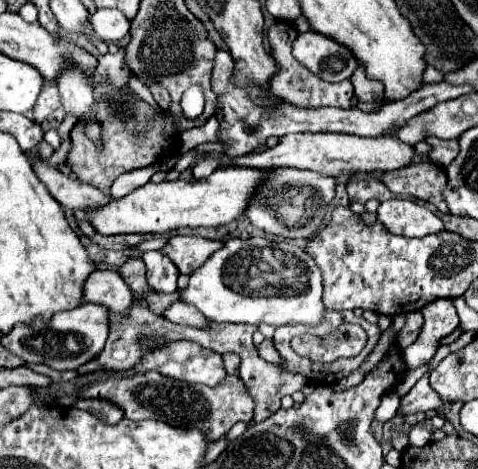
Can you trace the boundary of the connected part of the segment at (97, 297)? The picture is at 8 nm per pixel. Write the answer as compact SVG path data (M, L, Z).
M92 271L84 281L84 301L104 305L116 313L126 311L132 305L132 291L124 285L116 271Z

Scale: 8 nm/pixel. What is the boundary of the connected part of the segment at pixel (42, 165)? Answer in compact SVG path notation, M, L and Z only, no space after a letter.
M36 157L32 163L38 179L48 187L50 195L62 205L62 209L88 209L102 203L108 203L110 195L100 193L96 187L86 183L72 183L58 167L50 165L46 159Z

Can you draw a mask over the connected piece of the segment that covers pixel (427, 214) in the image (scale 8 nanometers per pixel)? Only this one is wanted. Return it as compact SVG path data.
M390 199L380 203L376 217L390 233L402 237L424 237L444 229L442 221L430 209L410 199Z

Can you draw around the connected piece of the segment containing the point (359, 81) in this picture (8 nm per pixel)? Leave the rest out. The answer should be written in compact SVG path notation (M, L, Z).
M358 65L354 75L350 77L354 85L354 93L360 101L380 101L384 97L384 85L382 81L374 81L366 75L364 65Z

